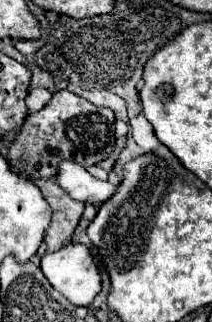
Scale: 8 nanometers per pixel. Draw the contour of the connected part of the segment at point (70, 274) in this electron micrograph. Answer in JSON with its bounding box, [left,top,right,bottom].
[41,243,101,305]

